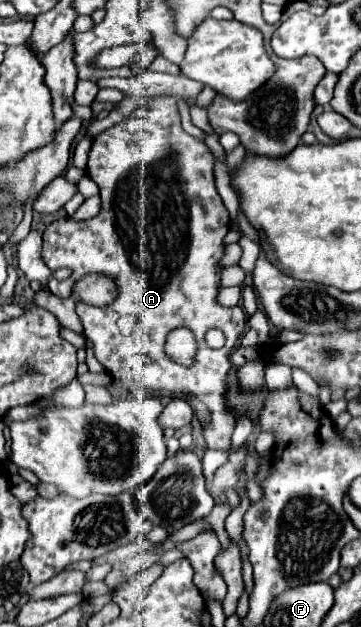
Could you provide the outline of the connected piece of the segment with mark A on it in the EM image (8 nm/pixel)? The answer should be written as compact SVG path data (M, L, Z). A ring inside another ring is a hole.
M167 96L145 100L145 106L139 108L127 122L105 130L93 140L87 162L87 174L99 186L101 212L95 218L81 222L69 216L53 220L43 232L43 260L51 272L65 266L73 270L71 278L67 280L57 280L55 276L51 276L47 282L49 290L63 298L69 298L77 280L81 280L87 274L103 274L115 282L119 294L111 304L97 308L79 302L75 308L77 316L85 326L87 338L93 342L97 360L119 382L125 384L139 382L147 390L175 392L187 398L195 398L207 406L209 410L207 424L201 424L207 448L229 452L229 462L219 466L213 474L211 494L215 498L215 504L227 504L225 490L233 490L237 486L245 468L245 454L247 454L245 444L239 448L231 446L231 436L237 424L237 416L227 406L227 392L229 392L227 378L233 368L231 354L245 332L247 314L243 312L241 306L225 308L217 302L221 290L221 268L217 268L217 264L221 264L221 256L225 256L223 238L229 232L231 218L215 188L213 168L215 168L215 158L211 150L205 146L205 142L195 140L181 128L177 100ZM123 314L137 316L137 326L131 336L123 336L117 326L117 320ZM175 328L189 328L197 338L197 360L191 366L179 366L165 354L167 334ZM209 328L223 330L227 342L221 350L213 350L205 344L203 336L205 330Z

